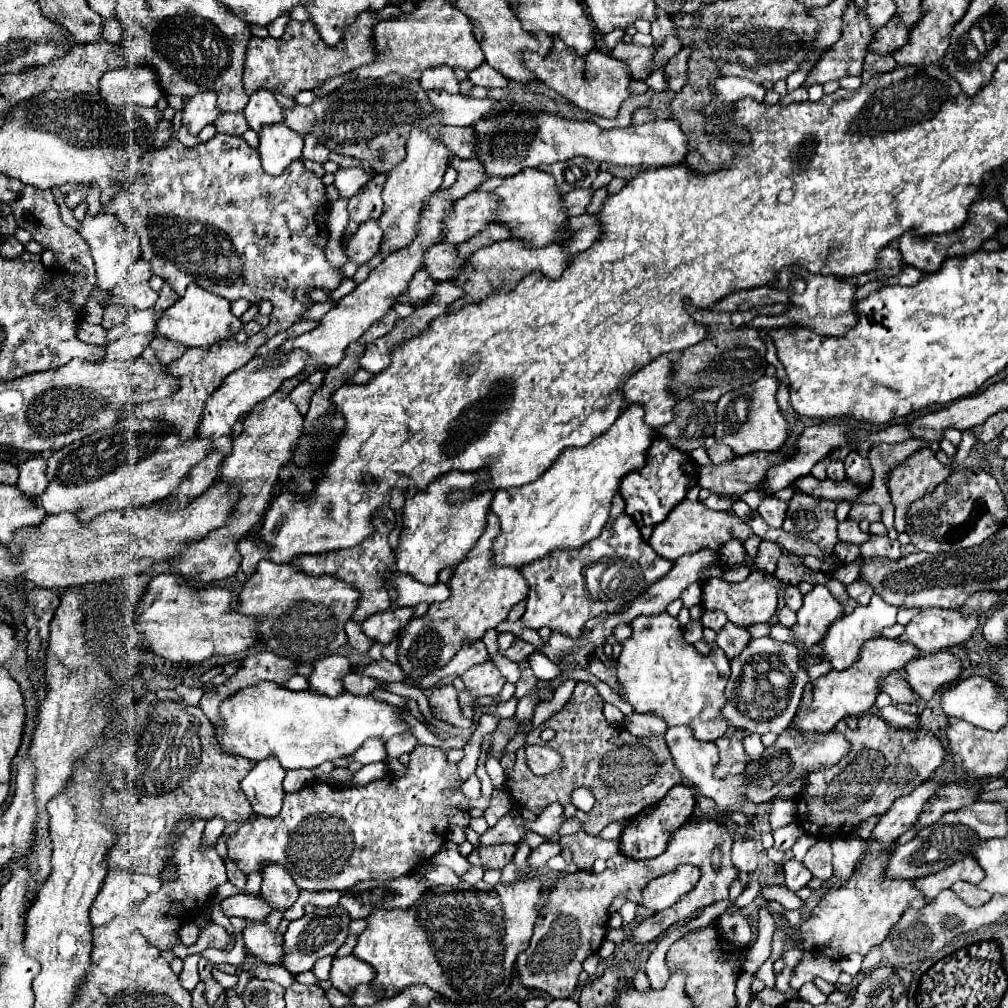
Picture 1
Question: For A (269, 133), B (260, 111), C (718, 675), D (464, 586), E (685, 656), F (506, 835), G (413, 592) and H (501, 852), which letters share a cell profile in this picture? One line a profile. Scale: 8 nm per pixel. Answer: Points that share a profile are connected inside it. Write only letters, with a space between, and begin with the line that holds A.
A
B
C E
D
F
G
H

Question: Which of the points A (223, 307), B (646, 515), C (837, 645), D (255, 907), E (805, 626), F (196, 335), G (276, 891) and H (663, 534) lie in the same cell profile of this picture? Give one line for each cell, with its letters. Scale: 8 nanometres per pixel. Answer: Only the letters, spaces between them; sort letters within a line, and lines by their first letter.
A F
B
C
D
E
G
H

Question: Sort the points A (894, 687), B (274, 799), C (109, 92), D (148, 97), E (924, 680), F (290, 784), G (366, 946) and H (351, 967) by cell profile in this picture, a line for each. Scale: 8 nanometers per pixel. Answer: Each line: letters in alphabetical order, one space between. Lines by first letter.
A
B
C D
E
F
G
H

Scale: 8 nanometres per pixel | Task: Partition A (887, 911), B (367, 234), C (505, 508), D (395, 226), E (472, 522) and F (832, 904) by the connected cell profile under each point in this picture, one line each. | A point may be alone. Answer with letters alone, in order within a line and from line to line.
A F
B
C
D
E

